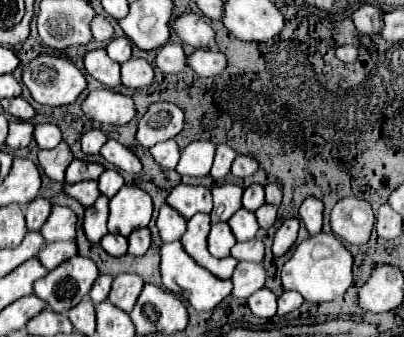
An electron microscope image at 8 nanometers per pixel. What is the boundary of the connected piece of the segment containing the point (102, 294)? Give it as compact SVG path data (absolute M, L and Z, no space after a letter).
M105 274L95 280L95 284L93 284L91 292L89 292L89 296L91 296L91 300L95 304L99 304L99 302L103 302L107 298L107 294L111 290L111 282L113 282L113 278L111 276L105 276Z

